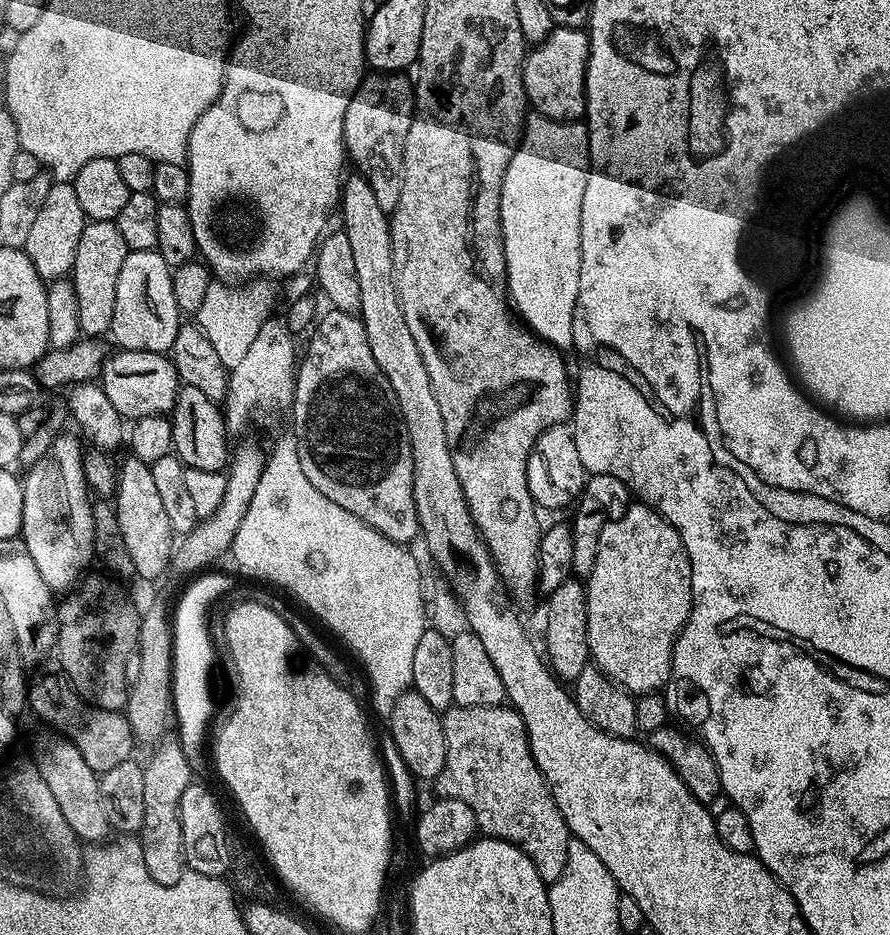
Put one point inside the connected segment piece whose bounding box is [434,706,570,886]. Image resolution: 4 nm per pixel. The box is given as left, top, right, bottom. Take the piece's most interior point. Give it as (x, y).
(489, 765)

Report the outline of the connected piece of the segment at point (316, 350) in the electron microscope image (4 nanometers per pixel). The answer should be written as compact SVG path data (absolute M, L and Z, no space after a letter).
M328 310L323 316L324 313L311 333L308 353L305 356L303 353L296 369L296 386L290 407L302 470L306 478L330 498L330 502L338 502L342 510L350 510L350 514L395 544L411 545L411 540L420 536L420 523L414 506L412 447L400 416L398 398L390 382L386 382L386 374L382 374L378 362L374 362L374 354L370 354L370 342L366 342L366 330L359 315Z

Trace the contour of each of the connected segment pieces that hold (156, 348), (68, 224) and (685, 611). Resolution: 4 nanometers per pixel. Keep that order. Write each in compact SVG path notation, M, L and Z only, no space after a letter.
M155 250L129 251L126 262L122 262L122 270L118 274L118 290L114 294L114 316L110 336L117 340L121 349L129 352L163 352L172 347L174 338L182 326L182 313L178 302L174 302L174 286L172 285L173 269L168 267L162 254Z
M53 183L46 194L46 202L42 202L42 210L38 210L38 218L34 221L22 249L42 281L62 280L71 273L74 250L78 250L78 238L82 238L85 223L82 205L78 203L78 194L74 194L71 183Z
M639 502L629 503L626 514L622 518L612 520L606 526L602 526L602 534L598 538L598 558L594 558L594 570L586 577L586 638L588 639L588 655L591 663L600 669L600 673L608 677L613 684L623 688L625 692L636 698L643 698L661 691L664 683L672 680L672 647L676 644L684 623L688 621L688 615L692 612L692 567L690 558L682 546L682 538L661 516L652 508Z

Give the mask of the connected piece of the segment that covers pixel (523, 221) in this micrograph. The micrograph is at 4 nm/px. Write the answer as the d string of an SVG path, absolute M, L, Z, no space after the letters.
M532 114L524 121L520 142L502 178L500 225L504 243L506 296L511 303L512 300L516 303L517 314L533 328L531 331L543 343L551 344L556 350L572 348L574 306L578 302L582 266L582 198L586 194L589 171L587 127L580 122L551 120L539 114Z

